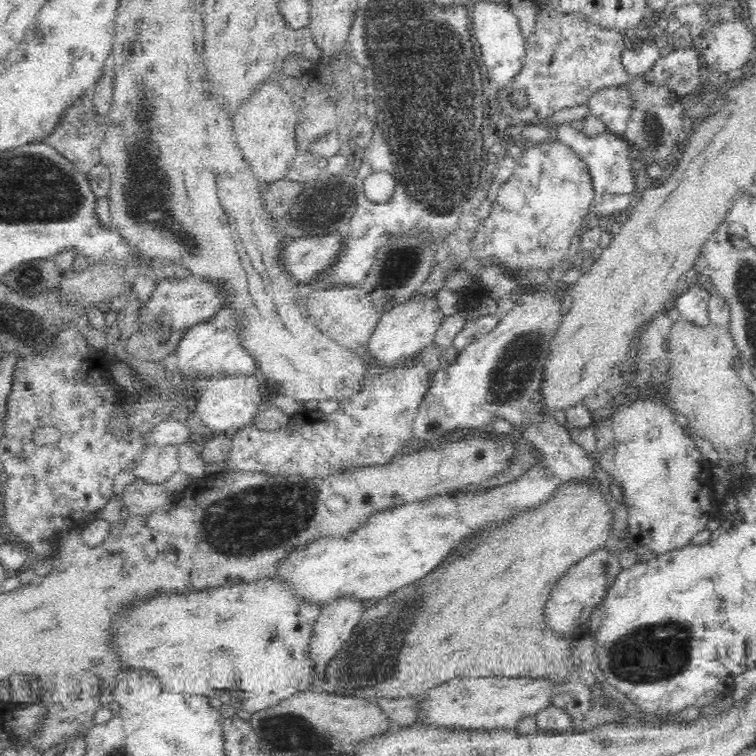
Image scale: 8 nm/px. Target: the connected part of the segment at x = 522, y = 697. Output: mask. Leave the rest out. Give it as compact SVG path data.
M454 678L448 682L442 682L440 686L432 688L426 698L420 702L420 716L418 720L422 724L442 724L446 728L454 728L454 730L494 730L503 729L505 732L512 730L518 726L518 722L530 714L538 714L551 704L551 694L554 683L546 679L530 679L530 678Z

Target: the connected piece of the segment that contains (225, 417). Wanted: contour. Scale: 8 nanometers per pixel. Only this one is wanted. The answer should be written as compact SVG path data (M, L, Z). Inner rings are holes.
M234 373L207 379L197 398L195 413L216 434L230 434L243 426L251 425L260 407L260 380L258 375Z

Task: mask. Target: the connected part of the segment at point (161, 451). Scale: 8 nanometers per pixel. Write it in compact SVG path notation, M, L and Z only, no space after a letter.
M152 444L134 474L137 479L149 483L165 483L172 475L179 470L177 445L156 445Z

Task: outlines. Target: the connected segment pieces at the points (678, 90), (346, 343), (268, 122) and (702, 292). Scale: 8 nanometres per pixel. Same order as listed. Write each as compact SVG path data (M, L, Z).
M696 42L690 49L680 48L662 57L644 74L651 82L666 84L678 97L694 93L704 76L703 63Z
M313 281L309 287L312 285L314 290L307 294L306 309L319 330L339 346L349 348L351 351L362 346L368 347L382 315L374 308L368 293L360 286L325 288L323 284L317 282L313 284Z
M276 78L263 83L258 96L238 110L234 118L236 144L242 150L242 156L258 184L268 185L287 178L290 162L299 151L296 128L297 112L293 108L293 98L280 87Z
M702 280L702 282L697 282L689 287L673 301L681 318L686 318L696 325L704 326L709 322L708 298L710 298L710 286Z

